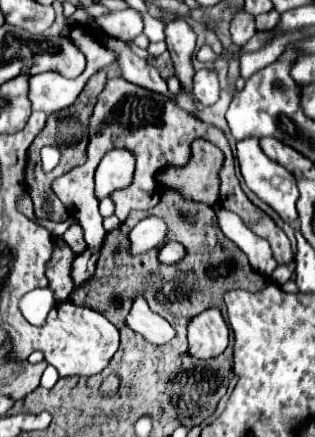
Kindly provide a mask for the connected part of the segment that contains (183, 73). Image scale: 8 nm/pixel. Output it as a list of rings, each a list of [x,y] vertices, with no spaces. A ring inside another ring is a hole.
[[[178,17],[166,23],[164,33],[166,33],[168,51],[170,51],[174,67],[176,67],[176,77],[180,79],[180,83],[184,87],[190,89],[192,87],[192,75],[194,75],[192,53],[194,53],[196,35],[190,29],[190,25],[184,19],[178,19]]]

